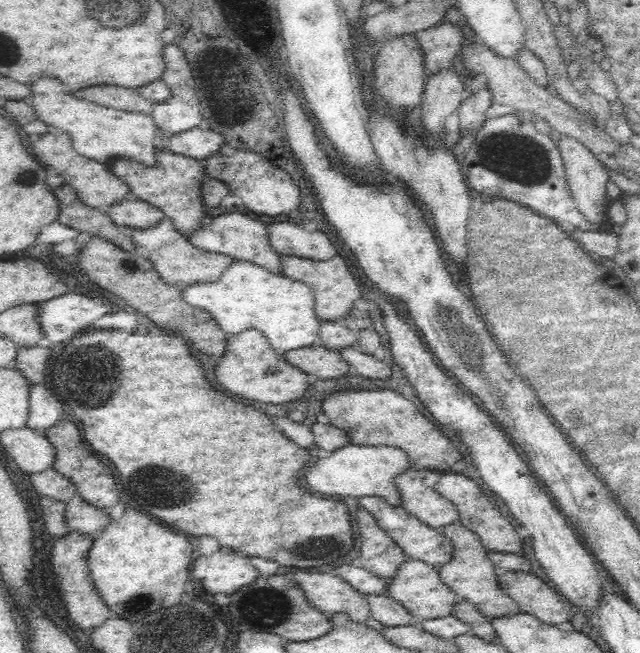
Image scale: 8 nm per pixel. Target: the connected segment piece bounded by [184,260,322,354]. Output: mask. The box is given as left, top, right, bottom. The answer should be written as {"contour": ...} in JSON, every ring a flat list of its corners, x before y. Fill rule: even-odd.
{"contour":[[236,260,234,265,226,269,226,272,222,274,222,278,218,282,185,287,184,297,192,305,208,309,218,319,218,323,224,328,224,332,229,335,237,336,250,329,260,329,263,333,266,333,266,337,270,339,272,347,276,349,277,353,284,354,290,350,308,348,320,338,322,321,318,318,318,313,316,313,314,287,299,280,292,280,286,275,274,274,266,267,252,262]]}

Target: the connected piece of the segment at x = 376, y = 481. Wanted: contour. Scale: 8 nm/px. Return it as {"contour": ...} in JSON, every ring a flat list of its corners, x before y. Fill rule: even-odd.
{"contour":[[350,444,336,450,329,458,318,460,308,474,308,482,323,496,379,496,393,506,405,503,399,479,412,471,413,459,407,451,396,446,366,446]]}

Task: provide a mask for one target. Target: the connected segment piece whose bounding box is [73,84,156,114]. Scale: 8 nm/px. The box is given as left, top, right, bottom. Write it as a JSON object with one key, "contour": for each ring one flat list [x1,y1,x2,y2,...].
{"contour":[[113,84,92,85,82,88,82,90,76,90,73,93,76,96,80,96,80,98,126,112,152,114,156,106,153,100,144,98,135,89,124,88,123,86]]}

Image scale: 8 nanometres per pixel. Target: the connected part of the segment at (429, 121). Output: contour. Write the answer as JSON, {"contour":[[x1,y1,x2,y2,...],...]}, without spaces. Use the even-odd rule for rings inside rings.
{"contour":[[450,67,437,68,429,76,421,100,422,122,433,137,442,132,446,117,463,102,462,90,467,86,460,74]]}

